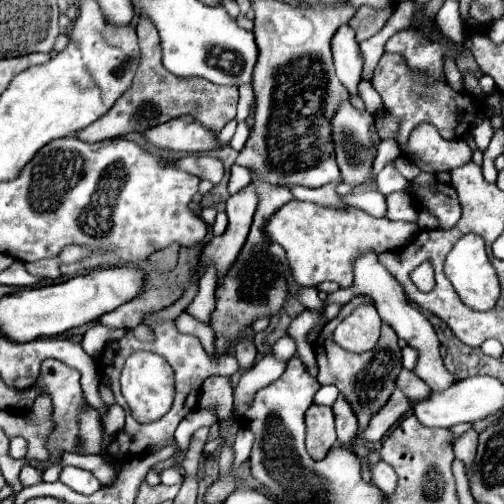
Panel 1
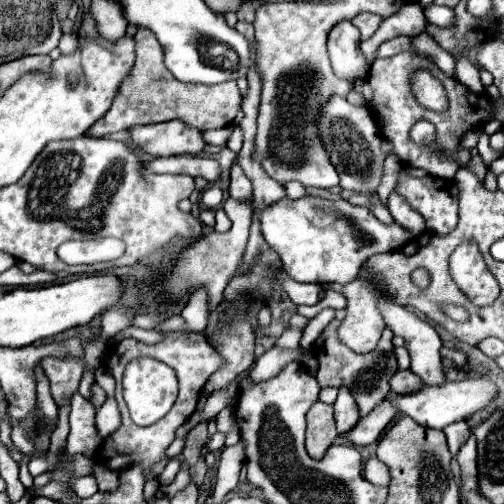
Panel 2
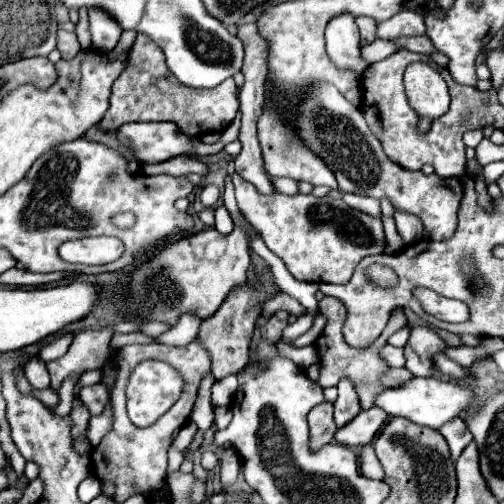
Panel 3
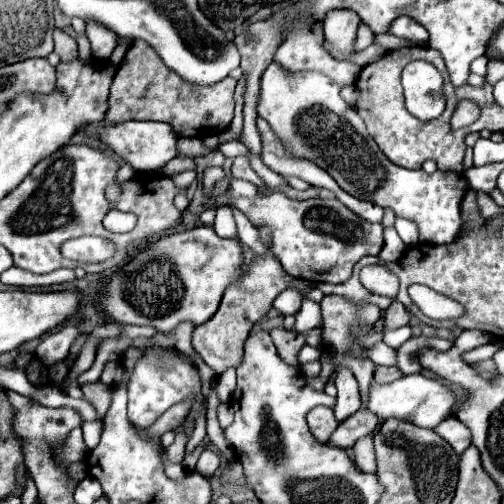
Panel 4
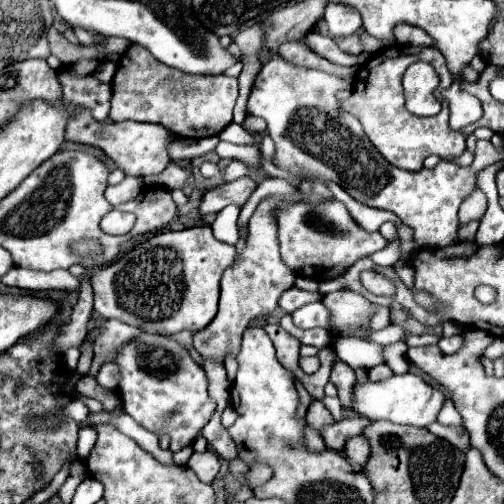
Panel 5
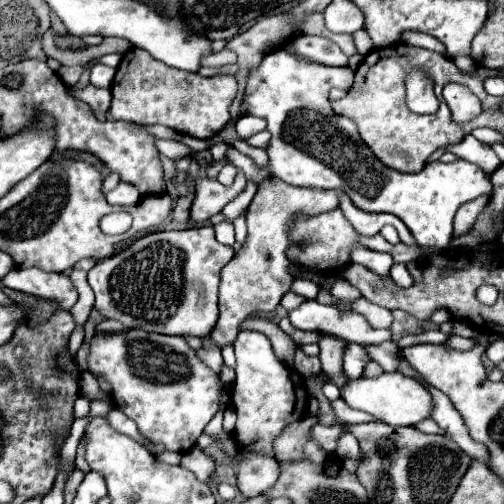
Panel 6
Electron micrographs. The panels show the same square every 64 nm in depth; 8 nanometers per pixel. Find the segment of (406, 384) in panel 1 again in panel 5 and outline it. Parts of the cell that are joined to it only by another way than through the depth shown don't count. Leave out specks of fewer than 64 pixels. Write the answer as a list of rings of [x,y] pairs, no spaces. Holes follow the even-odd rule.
[[[380,364],[380,366],[374,366],[372,370],[370,370],[370,380],[372,382],[378,382],[378,380],[386,380],[386,378],[390,378],[390,376],[394,376],[394,372],[388,368],[388,366],[384,366],[384,364]]]

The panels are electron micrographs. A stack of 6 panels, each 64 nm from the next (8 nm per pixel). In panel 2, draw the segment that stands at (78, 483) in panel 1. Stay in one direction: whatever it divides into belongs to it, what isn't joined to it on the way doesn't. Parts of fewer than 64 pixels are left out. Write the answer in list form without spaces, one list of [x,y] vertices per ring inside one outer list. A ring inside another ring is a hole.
[[[90,474],[90,476],[76,476],[72,478],[72,490],[80,496],[80,498],[88,498],[92,494],[98,492],[98,484],[96,484],[96,478]]]

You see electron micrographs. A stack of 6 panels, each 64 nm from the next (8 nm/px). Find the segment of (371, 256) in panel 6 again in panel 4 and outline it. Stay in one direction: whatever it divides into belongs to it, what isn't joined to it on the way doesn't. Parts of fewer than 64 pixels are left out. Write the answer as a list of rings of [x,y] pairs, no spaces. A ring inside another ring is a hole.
[[[394,226],[386,228],[384,230],[384,248],[382,248],[382,252],[378,256],[384,262],[390,262],[390,260],[400,260],[404,252],[406,252],[406,244],[400,240],[396,228]]]

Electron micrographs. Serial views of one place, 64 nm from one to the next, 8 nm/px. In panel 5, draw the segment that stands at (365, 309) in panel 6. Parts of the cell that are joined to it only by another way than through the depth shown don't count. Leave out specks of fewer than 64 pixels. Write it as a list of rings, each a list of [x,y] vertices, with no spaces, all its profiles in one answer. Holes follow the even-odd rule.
[[[378,306],[376,314],[374,314],[374,318],[372,318],[372,330],[386,328],[388,324],[390,324],[390,320],[388,320],[388,308],[382,308],[382,306]]]

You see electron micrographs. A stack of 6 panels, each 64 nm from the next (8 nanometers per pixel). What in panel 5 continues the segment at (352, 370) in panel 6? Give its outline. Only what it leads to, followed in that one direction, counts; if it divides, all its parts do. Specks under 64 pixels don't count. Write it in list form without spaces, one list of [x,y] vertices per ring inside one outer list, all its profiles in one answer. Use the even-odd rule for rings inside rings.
[[[338,337],[334,347],[338,351],[338,358],[346,364],[350,364],[354,370],[356,368],[372,368],[376,364],[384,364],[382,356],[382,346],[380,344],[370,344],[366,340],[353,337]]]

